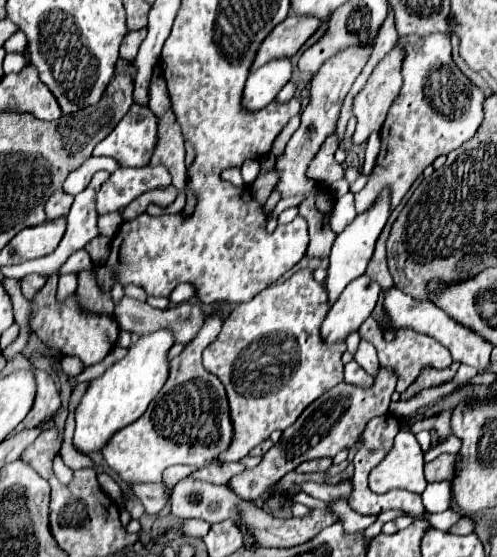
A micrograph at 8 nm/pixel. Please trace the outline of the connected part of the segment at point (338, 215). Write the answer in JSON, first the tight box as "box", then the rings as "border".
{"box":[330,193,356,233],"border":[[[346,193],[334,205],[334,211],[330,215],[330,229],[334,233],[340,233],[354,217],[356,217],[356,211],[354,211],[354,195],[352,193]]]}

